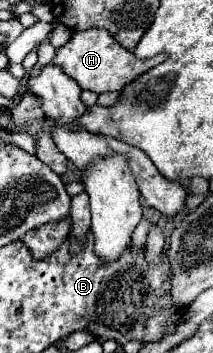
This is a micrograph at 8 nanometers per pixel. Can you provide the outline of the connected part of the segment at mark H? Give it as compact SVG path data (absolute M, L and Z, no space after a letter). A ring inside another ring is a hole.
M88 29L74 33L74 37L56 51L54 63L60 63L66 75L72 77L80 87L94 93L110 93L124 89L128 83L132 83L134 79L138 79L140 75L144 75L146 71L150 71L152 67L160 65L166 59L168 59L166 53L158 53L152 59L138 59L134 53L120 47L120 43L116 43L116 39L112 39L106 31Z

